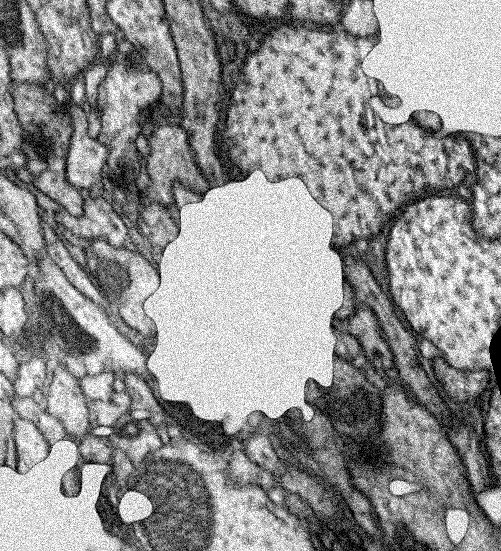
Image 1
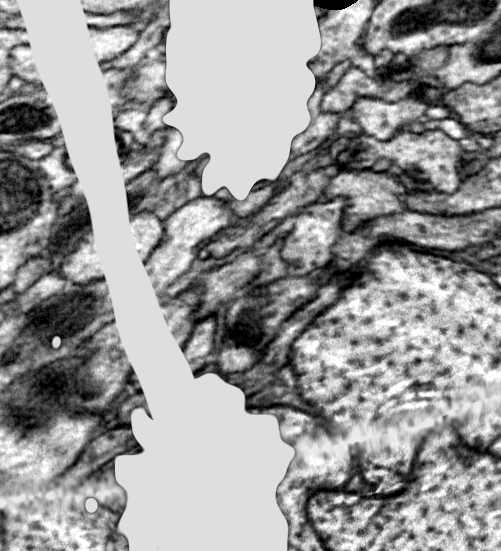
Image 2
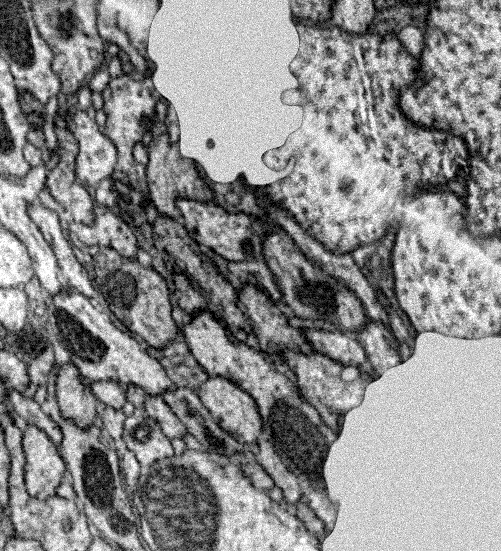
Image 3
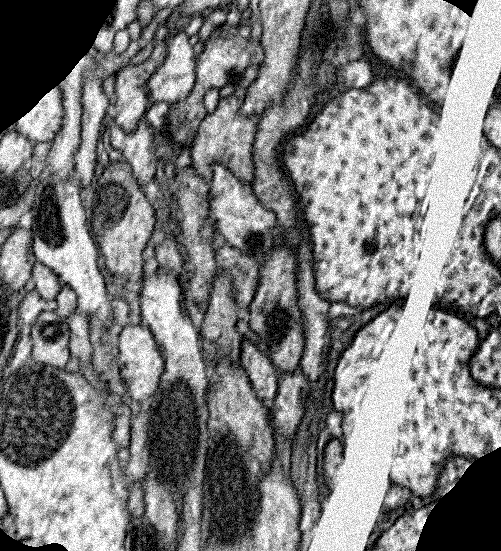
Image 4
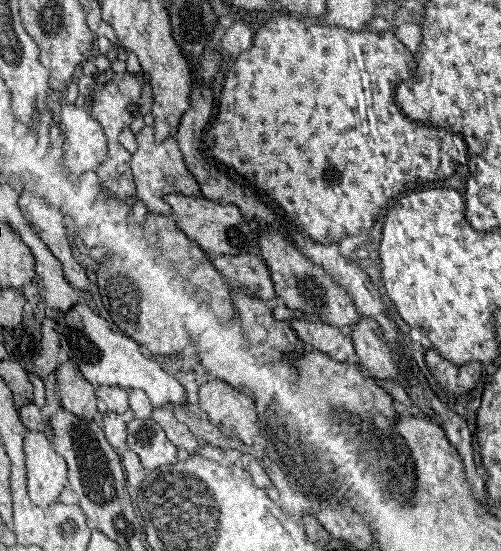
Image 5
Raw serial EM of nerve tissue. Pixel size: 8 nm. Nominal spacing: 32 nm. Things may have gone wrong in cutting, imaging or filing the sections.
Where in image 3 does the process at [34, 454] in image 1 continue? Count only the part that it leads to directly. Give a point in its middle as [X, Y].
[45, 469]

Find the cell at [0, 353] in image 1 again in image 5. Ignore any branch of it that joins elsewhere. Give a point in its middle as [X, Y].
[12, 373]

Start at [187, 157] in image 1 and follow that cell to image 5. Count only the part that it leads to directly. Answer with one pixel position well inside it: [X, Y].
[159, 170]

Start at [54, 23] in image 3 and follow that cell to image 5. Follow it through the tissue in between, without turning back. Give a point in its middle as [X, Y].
[57, 23]

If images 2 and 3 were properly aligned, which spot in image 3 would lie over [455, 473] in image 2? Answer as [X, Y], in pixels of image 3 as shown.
[442, 85]

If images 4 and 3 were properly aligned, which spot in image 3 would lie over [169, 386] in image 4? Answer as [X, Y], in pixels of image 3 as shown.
[268, 412]

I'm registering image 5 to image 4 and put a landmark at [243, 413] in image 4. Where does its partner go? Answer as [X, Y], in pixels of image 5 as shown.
[336, 382]

